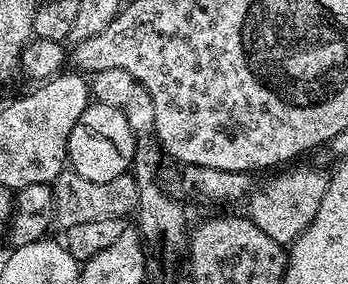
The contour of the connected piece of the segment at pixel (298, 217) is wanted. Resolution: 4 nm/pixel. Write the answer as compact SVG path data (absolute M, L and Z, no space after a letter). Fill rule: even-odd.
M301 164L270 174L275 176L268 177L259 188L257 185L248 197L248 215L252 223L260 226L260 230L264 230L272 242L280 242L283 246L293 244L295 238L310 225L312 218L316 218L316 210L320 210L320 202L324 202L324 194L330 185L327 173Z

